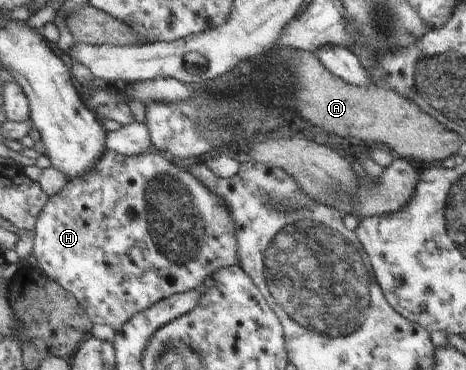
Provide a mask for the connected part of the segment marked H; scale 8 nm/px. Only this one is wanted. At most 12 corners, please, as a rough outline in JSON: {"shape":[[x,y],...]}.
{"shape":[[154,149],[106,151],[36,224],[95,325],[239,267],[233,216]]}

